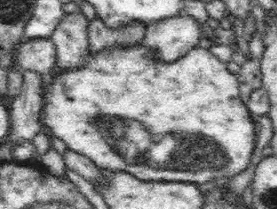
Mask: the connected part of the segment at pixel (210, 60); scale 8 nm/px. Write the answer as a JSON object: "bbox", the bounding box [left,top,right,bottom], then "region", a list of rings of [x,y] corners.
{"bbox":[44,45,257,185],"region":[[[141,45],[113,47],[92,55],[95,57],[89,59],[89,67],[85,63],[85,67],[63,71],[65,75],[57,77],[45,95],[44,129],[64,141],[69,150],[91,159],[103,170],[125,170],[141,180],[153,182],[205,185],[211,179],[233,177],[251,165],[257,146],[257,123],[241,100],[237,77],[215,55],[202,48],[192,48],[179,60],[164,62],[156,59],[156,55],[153,59],[147,57],[146,48]]]}

